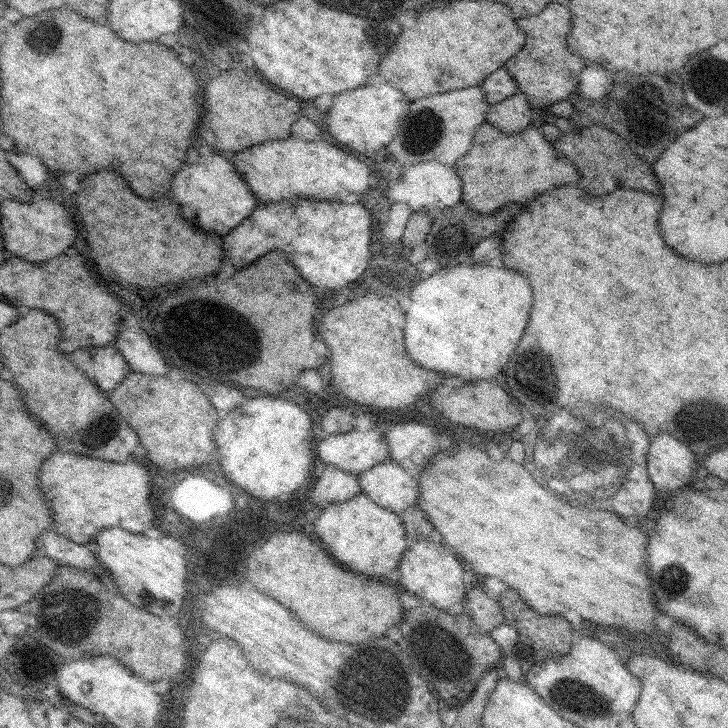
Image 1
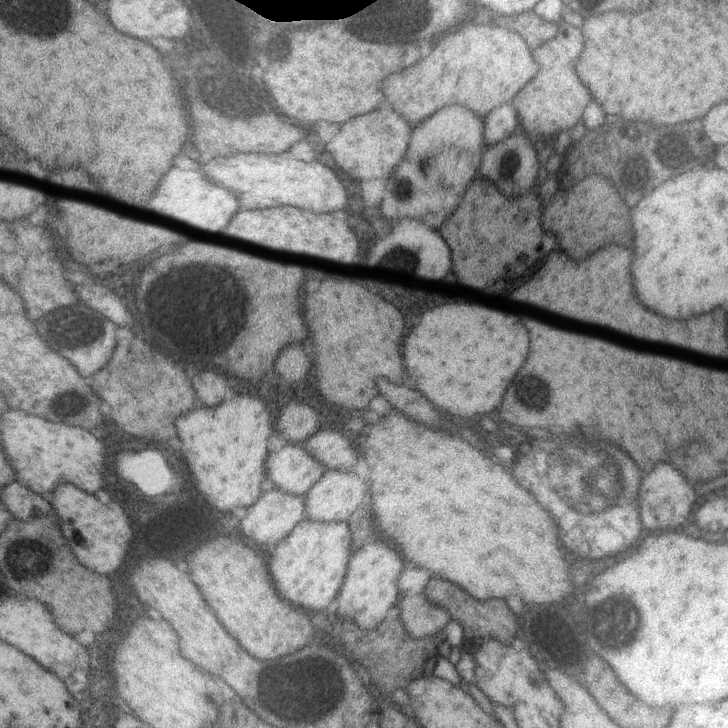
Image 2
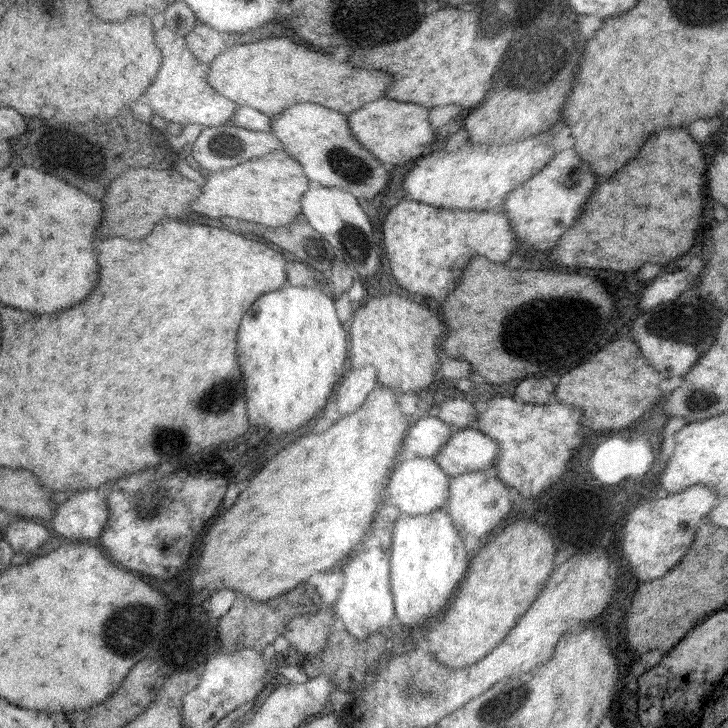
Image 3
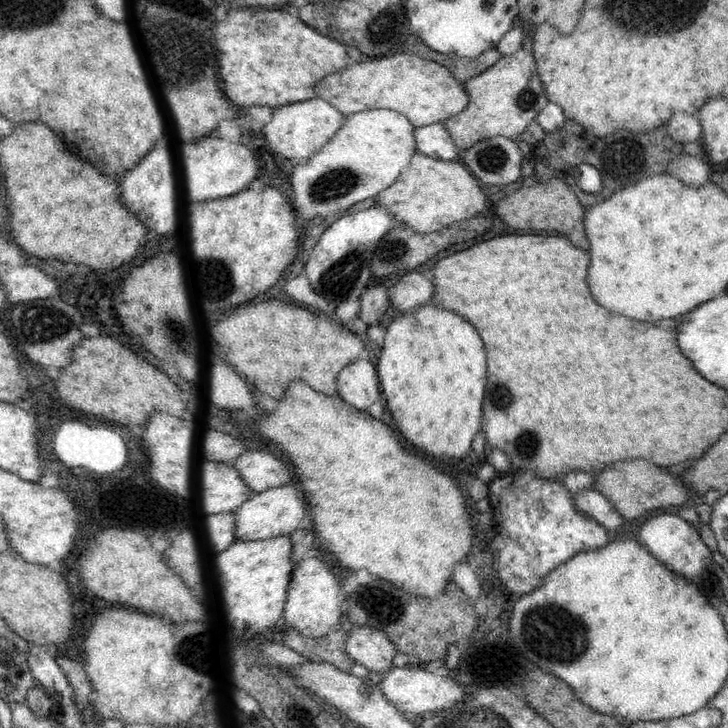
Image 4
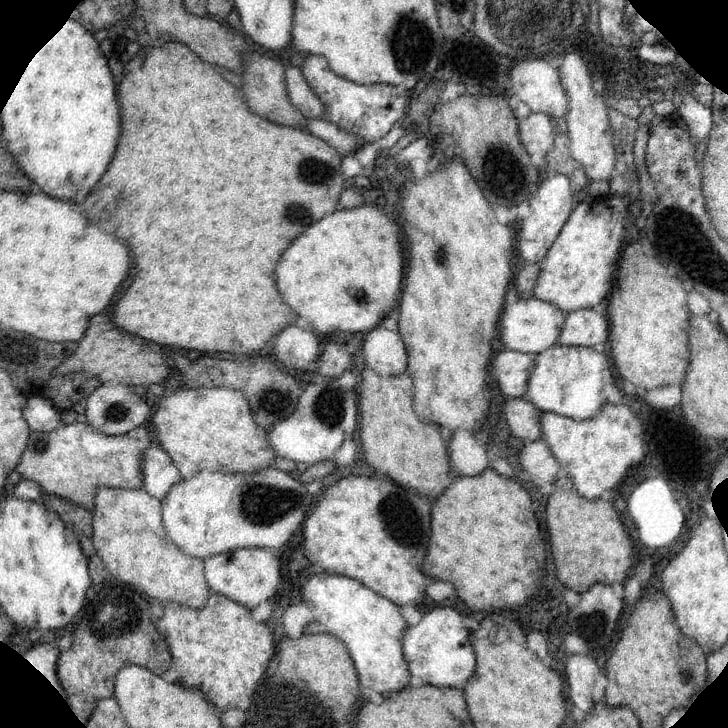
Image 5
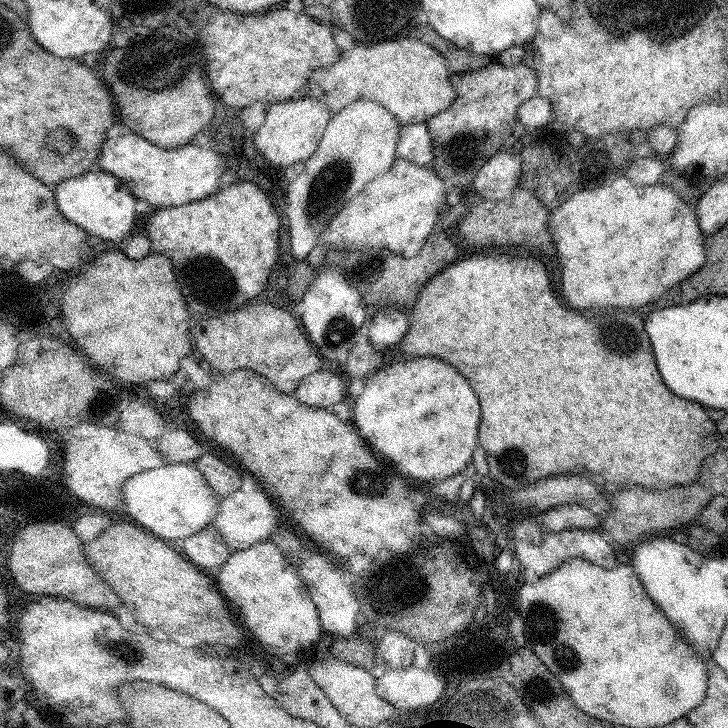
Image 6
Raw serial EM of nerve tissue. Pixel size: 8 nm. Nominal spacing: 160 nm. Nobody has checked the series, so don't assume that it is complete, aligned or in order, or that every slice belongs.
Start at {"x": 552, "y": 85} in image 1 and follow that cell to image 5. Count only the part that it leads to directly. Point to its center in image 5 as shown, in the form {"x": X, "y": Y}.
{"x": 75, "y": 457}

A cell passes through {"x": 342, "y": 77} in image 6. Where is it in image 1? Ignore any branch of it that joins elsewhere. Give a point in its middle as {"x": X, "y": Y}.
{"x": 456, "y": 47}

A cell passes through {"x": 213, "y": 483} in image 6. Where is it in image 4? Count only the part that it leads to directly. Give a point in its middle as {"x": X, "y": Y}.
{"x": 263, "y": 471}

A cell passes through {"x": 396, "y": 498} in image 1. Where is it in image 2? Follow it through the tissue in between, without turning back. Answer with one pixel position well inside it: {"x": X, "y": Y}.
{"x": 333, "y": 496}

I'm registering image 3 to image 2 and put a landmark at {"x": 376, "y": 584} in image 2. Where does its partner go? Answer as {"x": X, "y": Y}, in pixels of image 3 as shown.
{"x": 346, "y": 587}

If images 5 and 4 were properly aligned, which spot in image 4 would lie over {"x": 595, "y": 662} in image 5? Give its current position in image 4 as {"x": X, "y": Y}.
{"x": 0, "y": 302}

